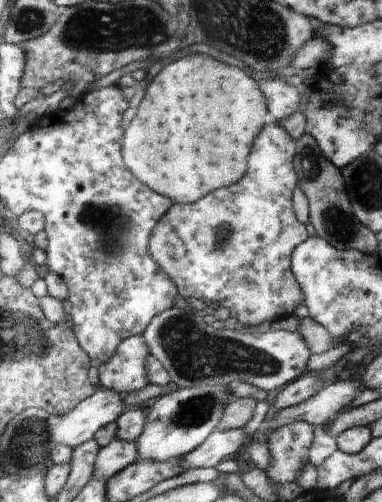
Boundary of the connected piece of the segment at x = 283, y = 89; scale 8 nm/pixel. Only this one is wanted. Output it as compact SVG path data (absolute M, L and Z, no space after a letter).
M284 78L263 80L263 82L259 82L259 88L261 88L263 96L267 98L269 112L277 120L283 120L297 112L301 103L301 95L297 88L290 85Z

